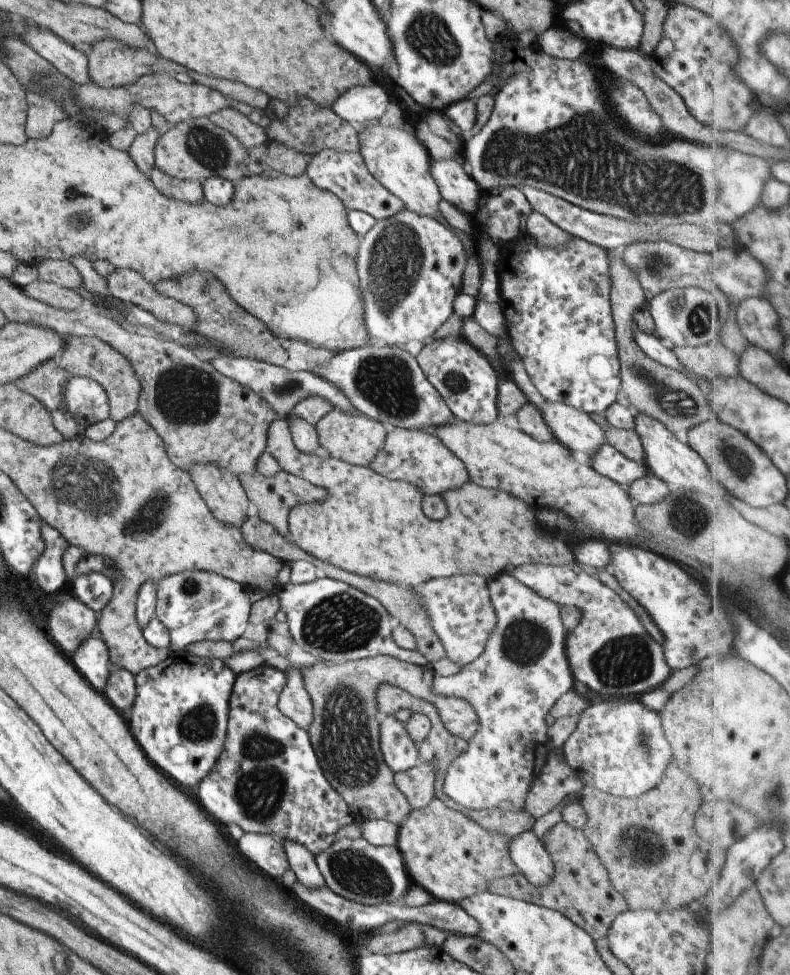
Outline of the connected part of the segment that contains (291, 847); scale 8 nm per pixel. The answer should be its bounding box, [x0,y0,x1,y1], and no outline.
[280,839,326,888]

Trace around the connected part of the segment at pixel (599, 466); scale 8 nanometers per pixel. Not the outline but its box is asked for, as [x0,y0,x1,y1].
[590,440,650,489]

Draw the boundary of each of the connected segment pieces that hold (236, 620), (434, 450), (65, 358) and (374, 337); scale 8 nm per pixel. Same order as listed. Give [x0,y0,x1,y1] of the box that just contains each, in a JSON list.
[[154,570,249,651],[368,427,469,497],[56,335,141,423],[357,210,466,347]]

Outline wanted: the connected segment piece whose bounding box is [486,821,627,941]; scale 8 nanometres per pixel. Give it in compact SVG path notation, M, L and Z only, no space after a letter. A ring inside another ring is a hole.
M559 821L553 828L549 828L542 845L553 864L553 876L549 884L535 888L517 871L517 874L509 878L497 878L489 882L486 892L560 912L575 926L587 932L594 941L606 937L613 917L625 911L627 904L621 894L611 886L604 864L597 858L589 840L583 836L582 829L572 829L563 821Z

